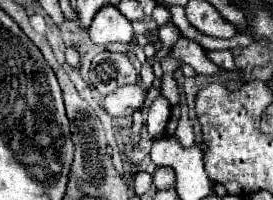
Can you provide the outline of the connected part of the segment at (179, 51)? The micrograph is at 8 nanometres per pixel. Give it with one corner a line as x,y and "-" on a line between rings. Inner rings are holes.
180,38
176,42
176,46
172,48
170,56
174,60
180,60
182,64
190,64
198,74
208,74
210,76
210,74
220,72
220,66
216,66
212,60
208,60
204,50
196,42
190,42
186,38

